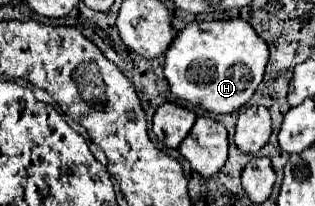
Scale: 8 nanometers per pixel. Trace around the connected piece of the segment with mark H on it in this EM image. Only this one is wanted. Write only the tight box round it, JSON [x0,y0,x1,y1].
[164,18,268,114]

